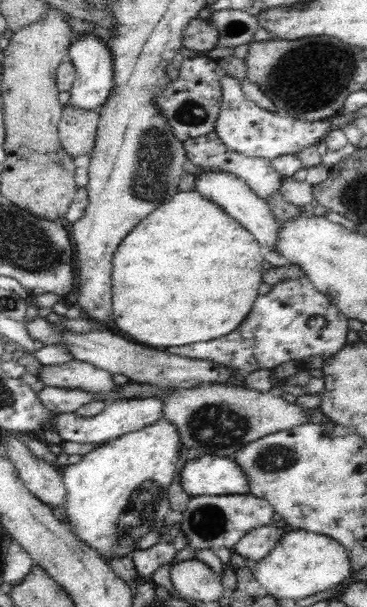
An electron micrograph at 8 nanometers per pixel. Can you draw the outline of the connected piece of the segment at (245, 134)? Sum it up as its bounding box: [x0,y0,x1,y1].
[215,75,333,161]

